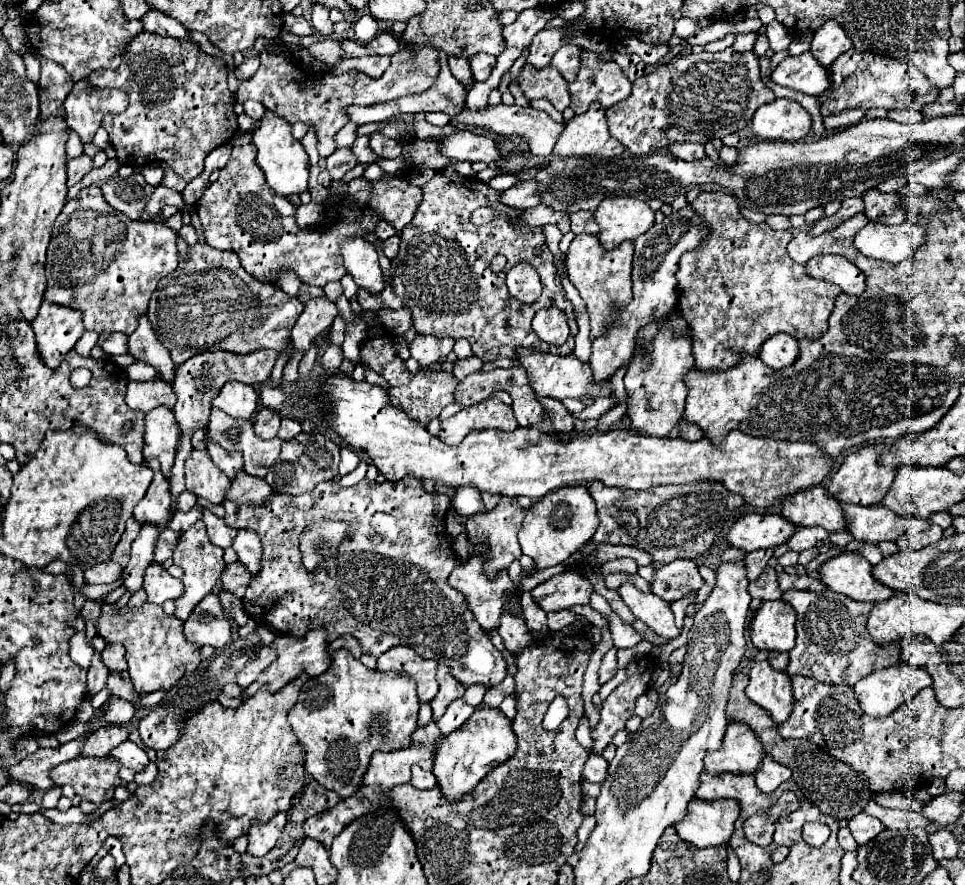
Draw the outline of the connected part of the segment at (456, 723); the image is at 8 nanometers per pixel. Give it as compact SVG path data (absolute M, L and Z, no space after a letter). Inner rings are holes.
M457 699L455 703L451 703L451 705L447 707L445 715L437 721L437 727L439 727L441 735L445 737L445 735L453 733L455 729L459 729L459 727L463 725L463 721L467 721L467 719L471 717L473 711L475 711L475 709L473 709L471 705L467 705L463 699Z

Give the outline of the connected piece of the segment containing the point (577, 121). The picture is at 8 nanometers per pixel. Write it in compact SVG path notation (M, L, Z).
M593 103L587 113L573 117L559 137L553 155L583 155L583 157L615 157L625 147L609 133L605 107Z

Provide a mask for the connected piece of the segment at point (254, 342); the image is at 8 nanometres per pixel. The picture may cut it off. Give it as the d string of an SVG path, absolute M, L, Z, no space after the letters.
M207 243L191 245L187 257L179 253L177 269L159 281L151 295L151 327L177 365L191 359L191 355L197 355L199 351L223 349L243 355L257 349L275 349L281 353L301 313L303 303L299 299L291 299L287 293L269 283L259 283L241 267L235 253L217 251Z

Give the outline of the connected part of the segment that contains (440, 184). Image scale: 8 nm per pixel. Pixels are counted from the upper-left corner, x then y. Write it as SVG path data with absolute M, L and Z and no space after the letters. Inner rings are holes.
M445 165L421 189L423 205L419 205L419 211L415 211L411 223L407 223L407 227L403 227L399 235L399 255L393 259L391 265L393 283L387 283L385 291L379 295L371 295L369 291L359 289L357 301L361 309L381 311L409 307L413 311L413 327L417 329L417 333L467 339L473 347L473 355L483 361L513 357L517 347L571 355L577 335L575 311L571 301L563 293L557 269L553 265L553 255L545 247L541 227L511 227L509 217L519 215L519 211L501 205L497 201L501 195L499 191L491 189L487 183L459 175L453 165ZM477 205L491 207L495 211L495 219L485 225L473 225L471 213L477 209ZM497 253L507 257L507 265L503 271L493 273L489 269L489 263ZM521 261L527 261L537 269L543 285L541 297L531 305L521 305L509 295L505 285L507 271ZM543 307L557 307L567 315L571 333L565 345L549 347L531 329L535 313Z

